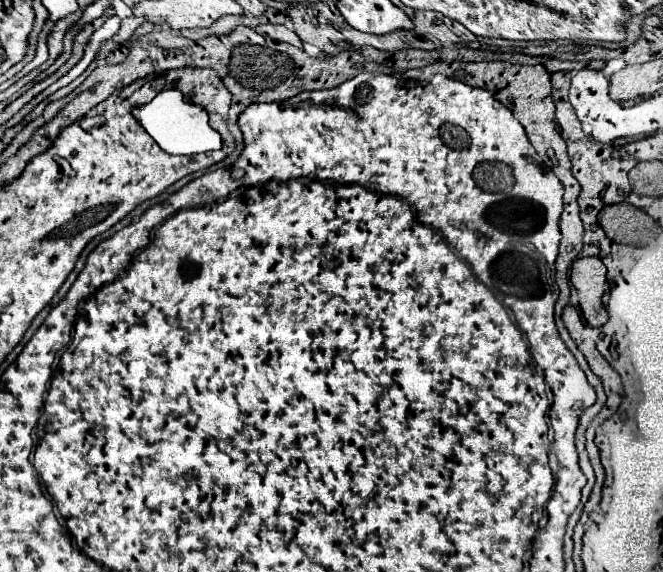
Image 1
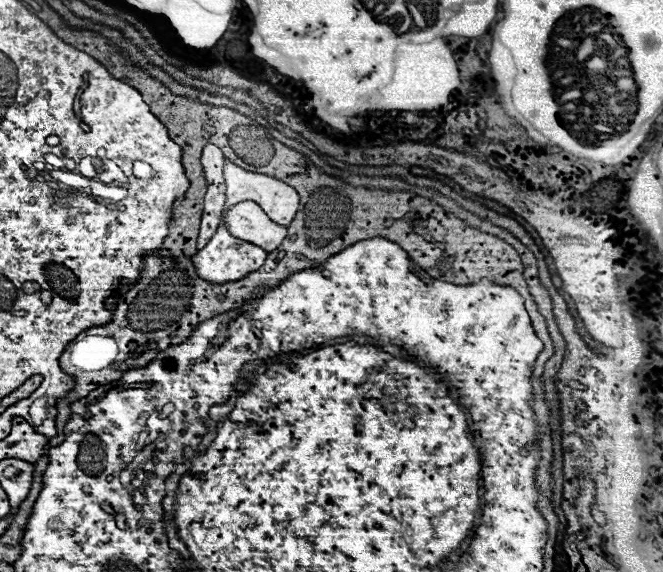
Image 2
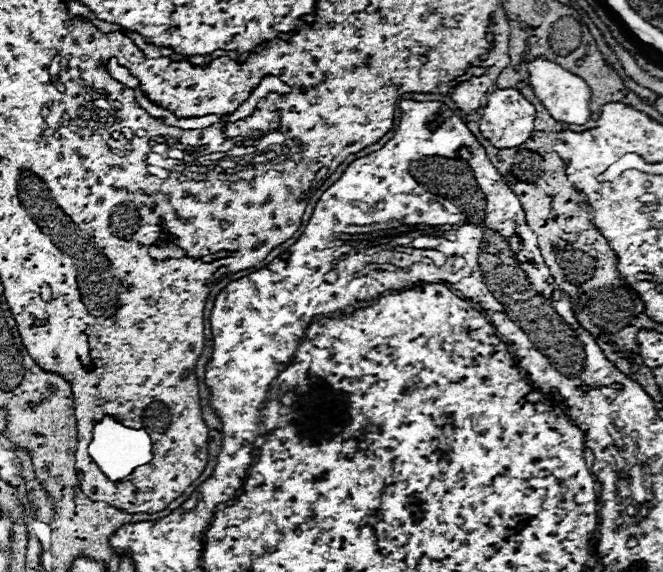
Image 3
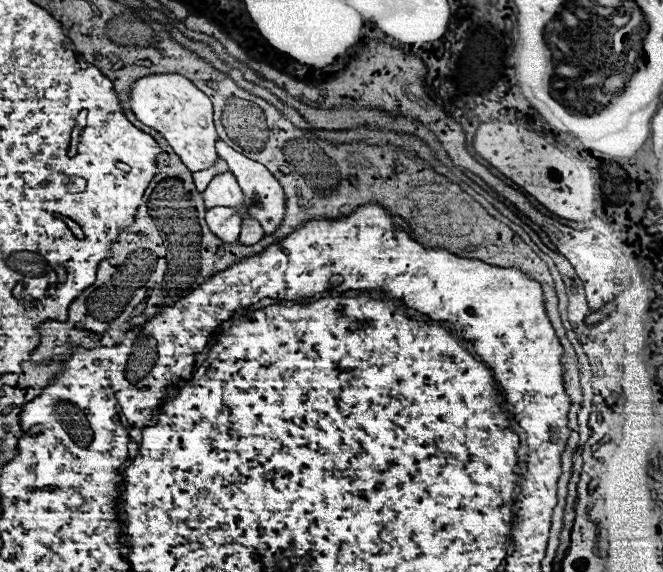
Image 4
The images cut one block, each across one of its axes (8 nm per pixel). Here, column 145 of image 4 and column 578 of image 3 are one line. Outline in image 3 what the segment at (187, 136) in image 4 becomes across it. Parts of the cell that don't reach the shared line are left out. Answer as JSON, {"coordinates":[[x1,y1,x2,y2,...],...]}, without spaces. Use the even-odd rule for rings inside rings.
{"coordinates":[[536,58,528,62,528,74,530,74,530,86,536,94,536,98,546,106,546,110,560,122,566,124,584,124,590,116,590,88,588,84,578,78,576,74,568,72,560,64,546,60,546,58]]}

